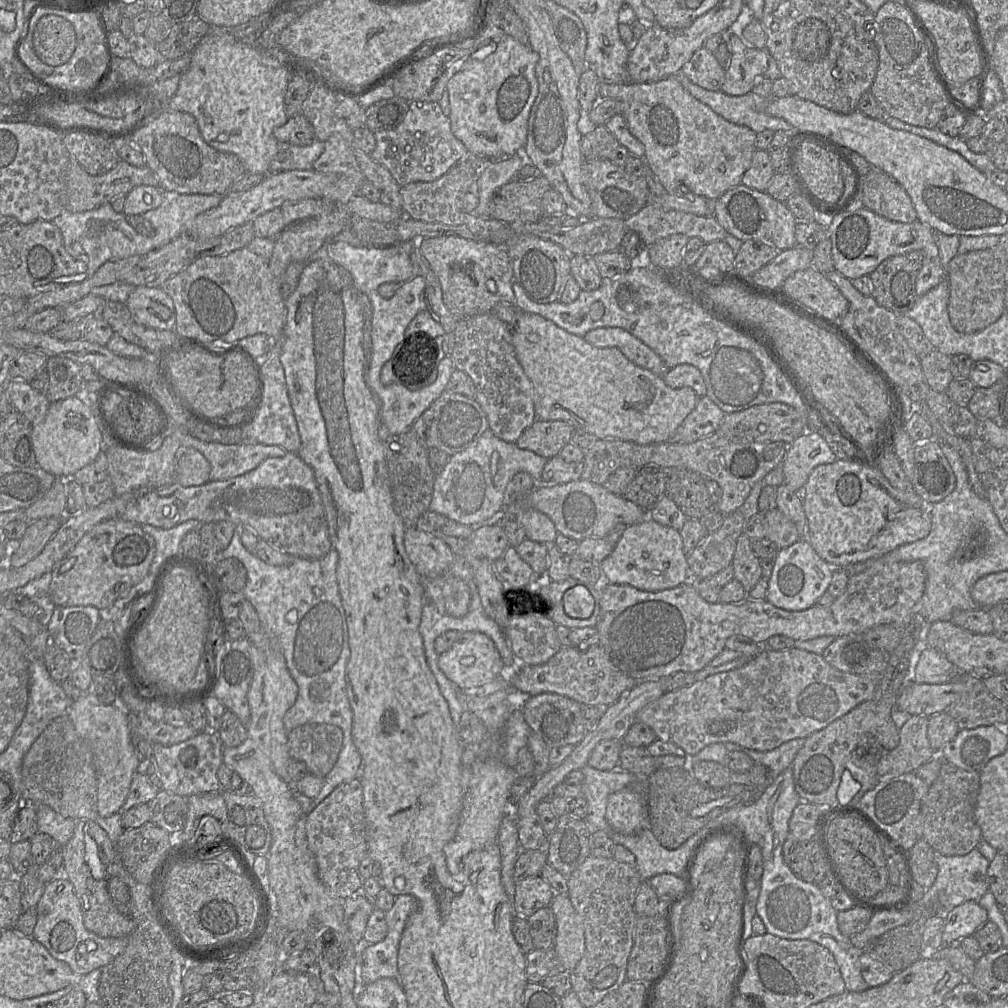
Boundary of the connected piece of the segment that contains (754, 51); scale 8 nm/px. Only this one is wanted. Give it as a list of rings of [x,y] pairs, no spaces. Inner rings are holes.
[[[728,29],[722,34],[730,49],[731,61],[725,69],[720,90],[732,96],[747,94],[751,92],[756,81],[764,76],[770,55],[765,48],[754,48],[739,36],[729,34]]]

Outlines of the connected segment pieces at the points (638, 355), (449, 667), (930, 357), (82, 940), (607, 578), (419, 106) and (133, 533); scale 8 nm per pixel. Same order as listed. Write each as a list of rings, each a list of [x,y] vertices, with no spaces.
[[[618,327],[595,328],[583,338],[599,348],[619,349],[631,362],[663,378],[668,367],[658,354],[630,332]]]
[[[460,632],[452,646],[439,655],[438,665],[450,681],[466,692],[480,689],[507,673],[494,642],[481,632]]]
[[[934,349],[925,356],[918,358],[930,388],[936,392],[946,392],[953,380],[951,372],[952,357]]]
[[[56,878],[45,885],[36,911],[37,922],[32,938],[42,944],[53,958],[67,963],[77,977],[109,964],[128,944],[128,936],[103,938],[85,928],[79,900],[67,878]]]
[[[648,517],[625,528],[611,553],[600,563],[600,568],[604,582],[630,585],[649,592],[680,586],[691,575],[680,532]]]
[[[411,101],[404,120],[396,128],[377,131],[374,135],[376,147],[371,158],[387,168],[400,186],[437,180],[468,153],[452,133],[449,117],[433,101]]]
[[[122,519],[102,521],[88,531],[51,569],[48,596],[57,607],[93,606],[99,611],[106,611],[148,574],[155,553],[154,539],[142,530],[140,524]]]

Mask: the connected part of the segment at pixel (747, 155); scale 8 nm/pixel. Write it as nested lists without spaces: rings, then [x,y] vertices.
[[[677,76],[647,83],[618,84],[601,81],[598,85],[598,97],[621,103],[620,114],[624,116],[630,133],[644,146],[644,160],[669,194],[683,195],[690,192],[717,200],[726,191],[741,184],[744,173],[751,166],[757,133],[715,113],[709,106],[693,97]]]

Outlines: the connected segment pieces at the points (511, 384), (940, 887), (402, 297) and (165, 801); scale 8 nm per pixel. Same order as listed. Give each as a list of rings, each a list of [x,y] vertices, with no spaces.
[[[491,312],[459,318],[456,322],[451,358],[455,369],[463,371],[472,379],[476,389],[475,400],[485,412],[488,426],[492,432],[501,440],[515,443],[537,417],[534,409],[532,384],[517,360],[512,344],[512,329]]]
[[[975,848],[964,856],[944,856],[935,851],[935,860],[938,866],[938,874],[933,885],[927,889],[923,897],[914,902],[914,906],[923,910],[929,910],[931,906],[937,910],[937,915],[946,918],[947,914],[956,906],[967,902],[978,902],[989,891],[987,870],[990,862]]]
[[[414,275],[405,281],[391,298],[383,298],[377,291],[377,296],[375,292],[375,300],[370,301],[372,307],[371,357],[366,370],[366,380],[377,398],[381,397],[377,390],[377,380],[383,365],[391,358],[396,346],[405,339],[407,326],[418,312],[425,308],[424,289],[424,278],[421,275]]]
[[[159,790],[147,803],[151,811],[150,821],[169,834],[183,829],[188,812],[187,797]]]

